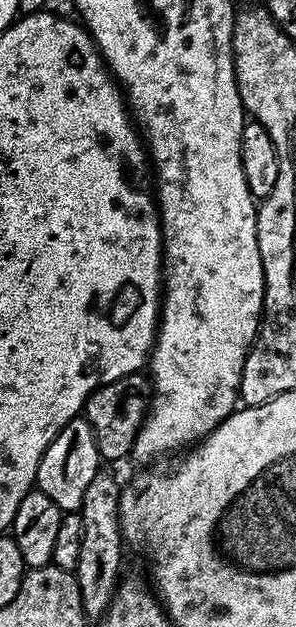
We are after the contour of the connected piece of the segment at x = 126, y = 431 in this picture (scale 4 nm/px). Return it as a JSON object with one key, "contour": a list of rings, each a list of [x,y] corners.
{"contour":[[[141,372],[130,373],[112,383],[101,385],[90,393],[89,399],[86,400],[84,416],[92,427],[98,444],[98,455],[103,462],[122,461],[133,454],[138,428],[142,426],[146,414],[150,411],[151,396],[150,378]]]}

